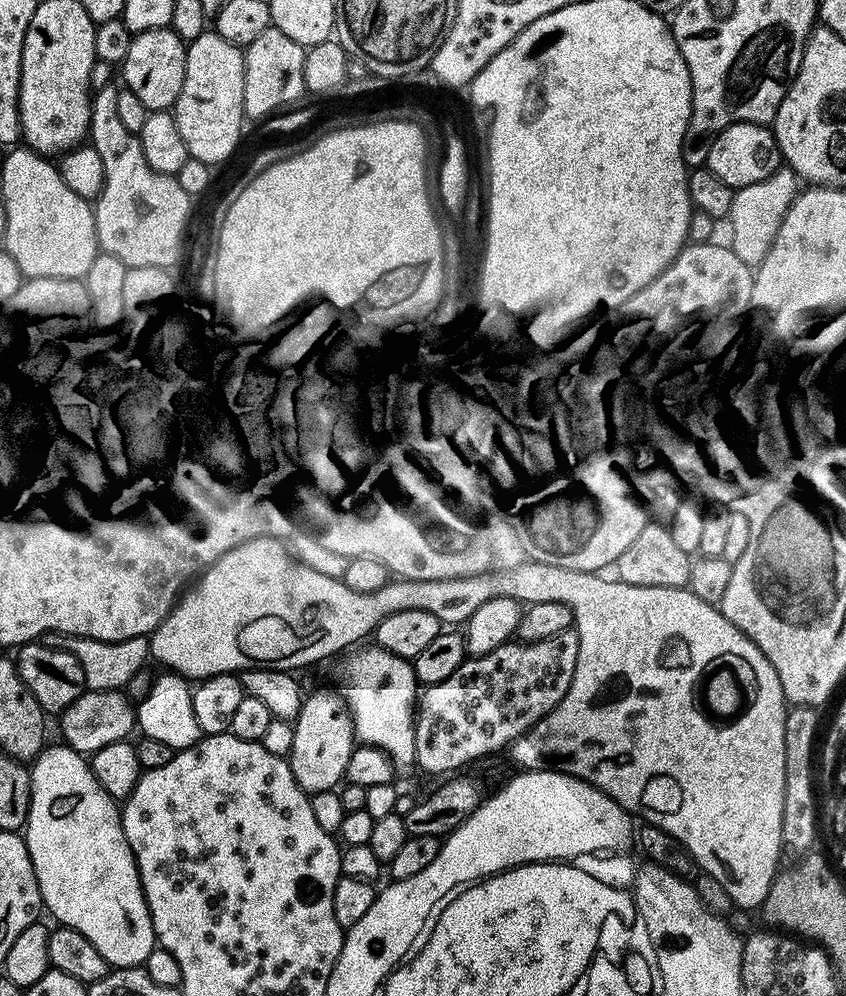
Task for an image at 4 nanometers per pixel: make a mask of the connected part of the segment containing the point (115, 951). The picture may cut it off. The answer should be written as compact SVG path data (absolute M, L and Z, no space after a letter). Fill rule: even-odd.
M57 742L54 746L50 744L36 756L29 769L29 776L31 778L31 806L28 811L28 823L24 825L22 835L26 846L30 850L30 858L34 862L34 874L38 878L43 907L46 909L46 912L49 912L56 919L55 923L57 925L73 928L82 934L86 934L86 938L90 938L90 942L94 942L94 946L98 946L98 951L102 953L102 958L106 958L109 965L116 968L134 968L143 965L152 949L157 947L158 941L156 932L152 929L152 916L148 912L144 888L140 884L140 872L136 869L136 859L126 842L126 834L120 821L121 809L118 807L117 801L112 800L110 794L106 794L106 790L98 782L96 776L91 774L79 776L74 769L68 768L68 756L70 757L70 750L66 744L62 742Z

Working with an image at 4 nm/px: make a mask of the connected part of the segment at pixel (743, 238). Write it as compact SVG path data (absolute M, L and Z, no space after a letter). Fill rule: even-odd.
M782 166L768 178L754 182L750 186L742 186L732 193L732 205L728 211L727 223L732 223L732 240L730 247L742 262L759 266L766 258L770 246L780 229L782 218L792 201L798 195L798 177L791 168Z

